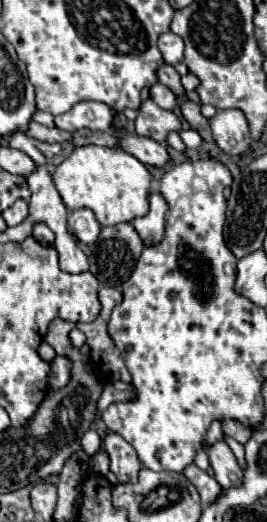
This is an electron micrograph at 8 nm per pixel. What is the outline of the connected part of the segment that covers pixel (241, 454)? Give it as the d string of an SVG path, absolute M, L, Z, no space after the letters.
M226 435L224 441L229 445L231 450L233 451L240 467L242 469L246 468L245 451L243 445Z

